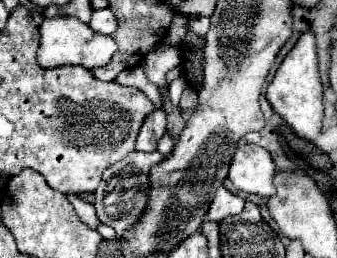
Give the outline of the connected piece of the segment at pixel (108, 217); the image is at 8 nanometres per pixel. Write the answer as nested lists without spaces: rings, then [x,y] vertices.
[[[131,152],[127,154],[127,158],[115,162],[103,172],[103,178],[95,190],[93,206],[97,210],[97,218],[103,224],[109,224],[111,228],[115,228],[117,238],[121,238],[123,230],[129,230],[139,220],[139,214],[145,210],[147,190],[149,190],[149,168],[161,160],[163,156],[159,152],[147,152],[147,154]]]

